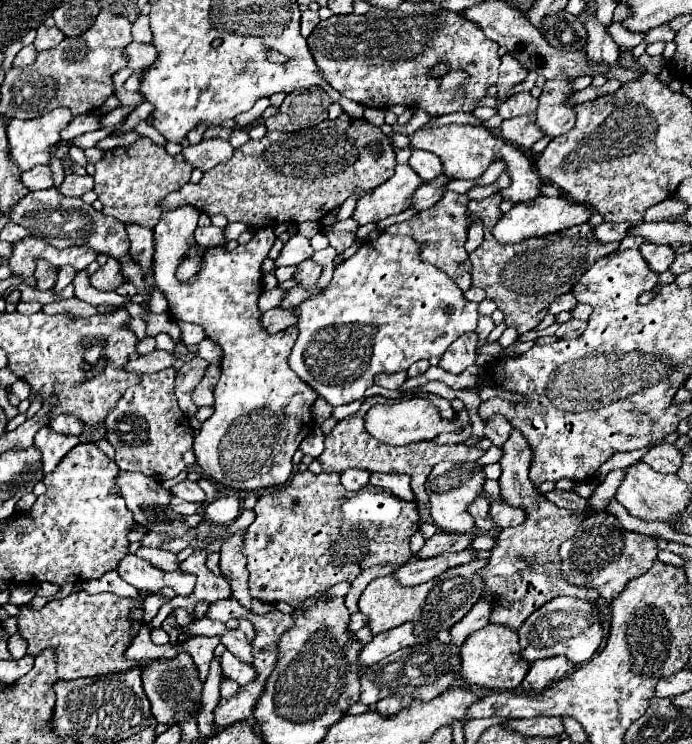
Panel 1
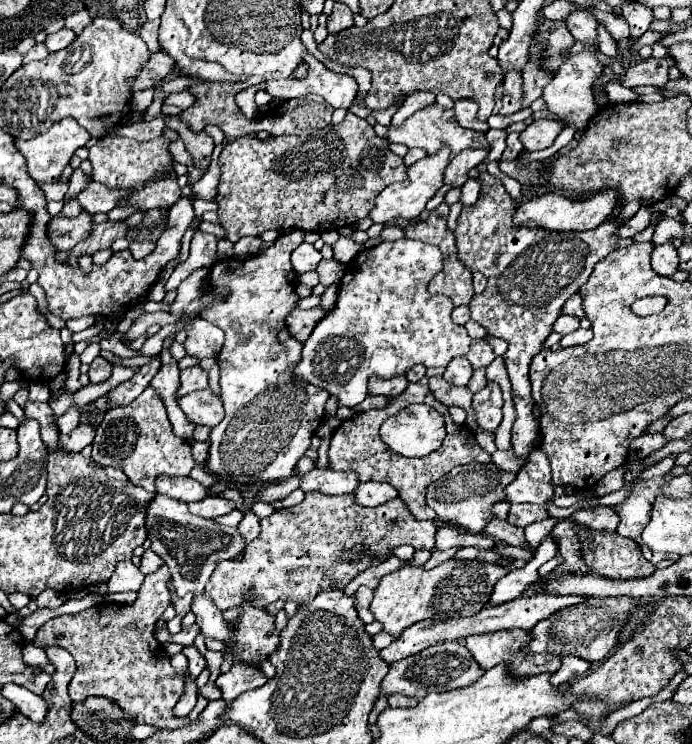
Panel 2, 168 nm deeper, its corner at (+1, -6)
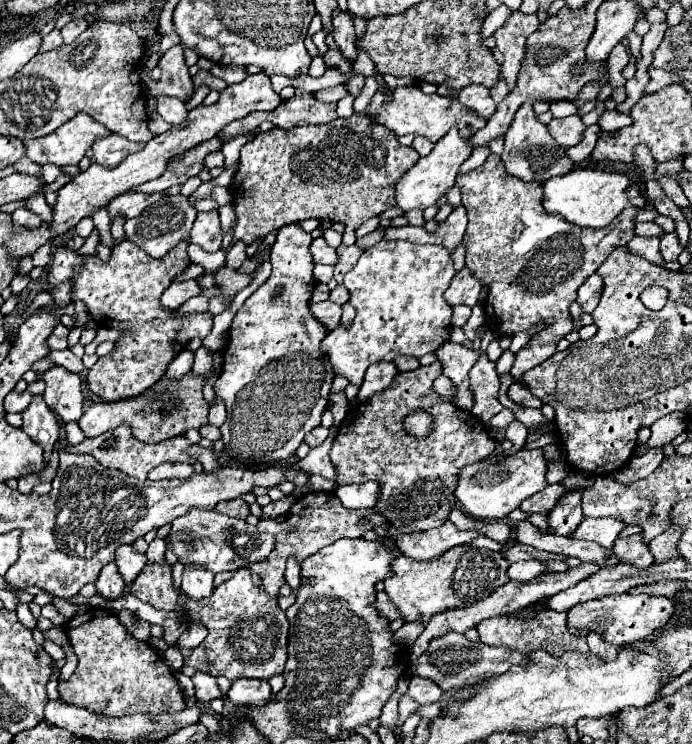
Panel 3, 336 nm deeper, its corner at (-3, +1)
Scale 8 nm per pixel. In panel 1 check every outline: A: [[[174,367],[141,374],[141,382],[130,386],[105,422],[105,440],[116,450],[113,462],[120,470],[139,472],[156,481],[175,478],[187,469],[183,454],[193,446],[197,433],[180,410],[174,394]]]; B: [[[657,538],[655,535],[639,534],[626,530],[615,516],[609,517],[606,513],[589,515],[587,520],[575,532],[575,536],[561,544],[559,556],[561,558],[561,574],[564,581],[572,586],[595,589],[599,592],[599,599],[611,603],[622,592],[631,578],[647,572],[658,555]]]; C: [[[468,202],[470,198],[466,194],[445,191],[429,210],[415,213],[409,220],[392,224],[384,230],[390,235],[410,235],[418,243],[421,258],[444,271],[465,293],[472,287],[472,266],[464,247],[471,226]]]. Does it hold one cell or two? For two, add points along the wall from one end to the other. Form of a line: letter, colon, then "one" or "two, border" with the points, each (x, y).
A: one
B: one
C: one

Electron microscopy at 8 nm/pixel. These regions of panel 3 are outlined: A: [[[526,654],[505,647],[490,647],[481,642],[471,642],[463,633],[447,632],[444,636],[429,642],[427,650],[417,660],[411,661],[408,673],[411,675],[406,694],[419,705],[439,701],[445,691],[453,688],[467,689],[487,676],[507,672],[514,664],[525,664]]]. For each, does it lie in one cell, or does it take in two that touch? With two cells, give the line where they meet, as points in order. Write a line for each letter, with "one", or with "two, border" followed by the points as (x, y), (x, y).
A: two, border (411, 675), (414, 674), (431, 679), (444, 691)

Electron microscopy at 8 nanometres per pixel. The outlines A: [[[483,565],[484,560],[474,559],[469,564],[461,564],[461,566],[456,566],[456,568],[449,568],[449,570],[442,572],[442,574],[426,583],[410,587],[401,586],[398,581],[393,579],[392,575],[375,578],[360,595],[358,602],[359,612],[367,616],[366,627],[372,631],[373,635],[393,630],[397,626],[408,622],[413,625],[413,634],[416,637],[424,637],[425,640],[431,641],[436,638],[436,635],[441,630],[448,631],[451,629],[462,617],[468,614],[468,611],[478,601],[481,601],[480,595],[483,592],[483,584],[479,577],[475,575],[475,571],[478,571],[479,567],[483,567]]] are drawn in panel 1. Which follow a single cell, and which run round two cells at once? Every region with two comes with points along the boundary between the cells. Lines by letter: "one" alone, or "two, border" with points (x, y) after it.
A: one

